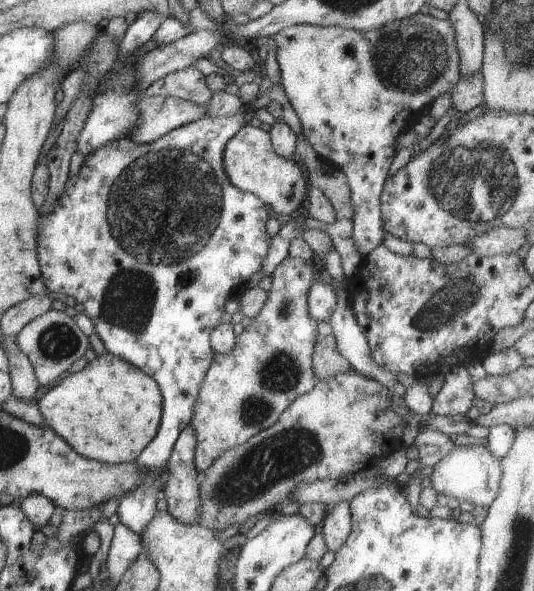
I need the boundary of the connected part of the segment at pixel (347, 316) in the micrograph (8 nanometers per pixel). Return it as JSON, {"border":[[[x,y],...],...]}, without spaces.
{"border":[[[336,290],[337,304],[329,319],[332,334],[336,338],[337,350],[345,357],[352,369],[379,381],[393,392],[398,378],[373,361],[368,340],[353,314],[347,291]]]}

